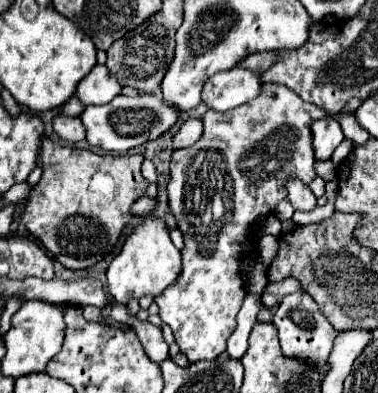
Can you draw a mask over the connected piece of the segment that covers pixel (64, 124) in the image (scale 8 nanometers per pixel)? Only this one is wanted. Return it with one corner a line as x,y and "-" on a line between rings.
59,115
59,117
55,117
53,127
55,127
55,133
67,143
77,143
77,141
85,139
85,127
79,117

